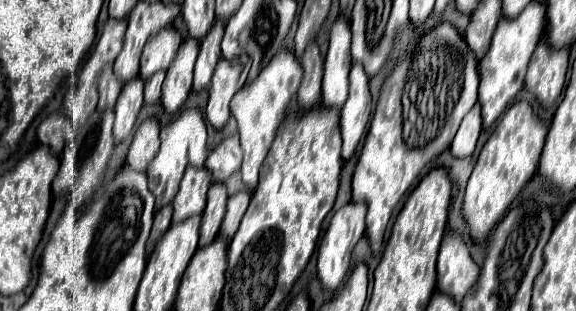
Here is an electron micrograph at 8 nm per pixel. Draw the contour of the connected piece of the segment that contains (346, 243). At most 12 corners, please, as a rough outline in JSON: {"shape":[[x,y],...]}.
{"shape":[[366,203],[330,219],[318,247],[318,279],[338,289],[366,227]]}

